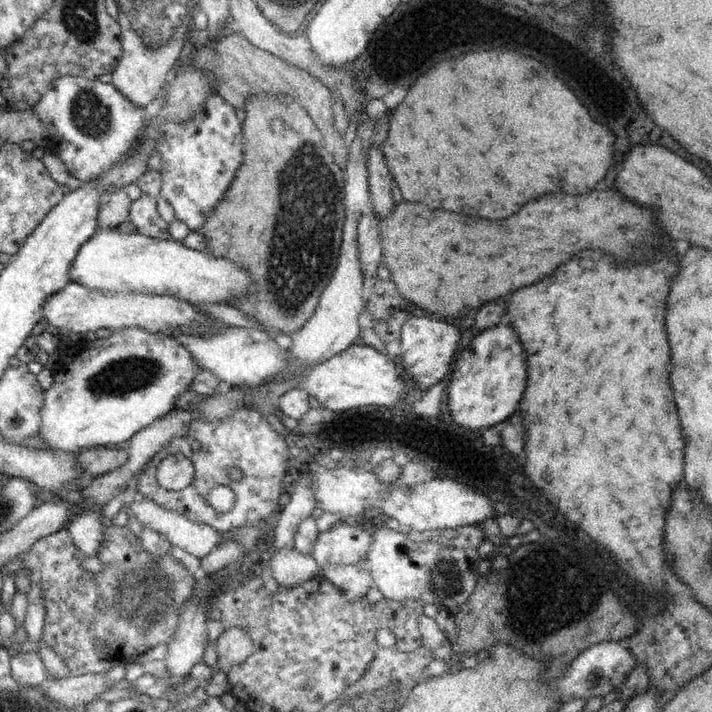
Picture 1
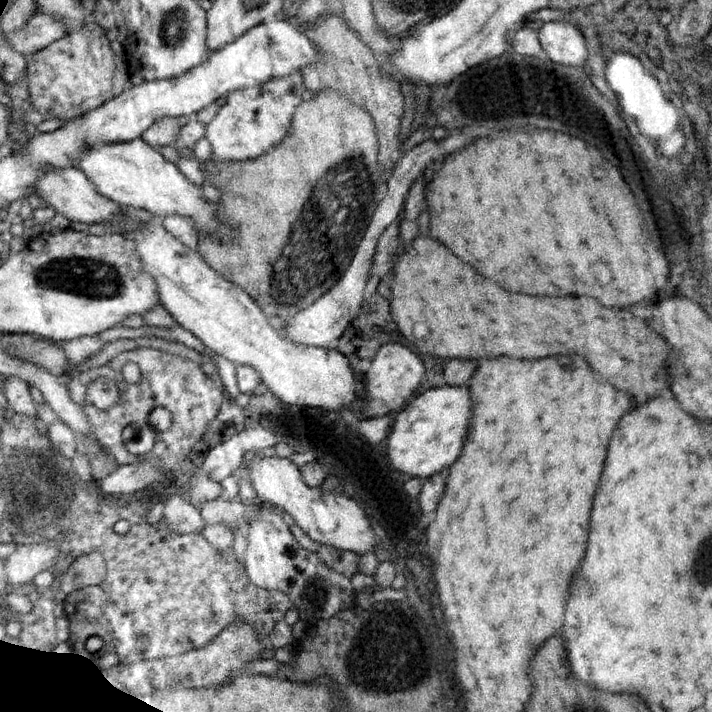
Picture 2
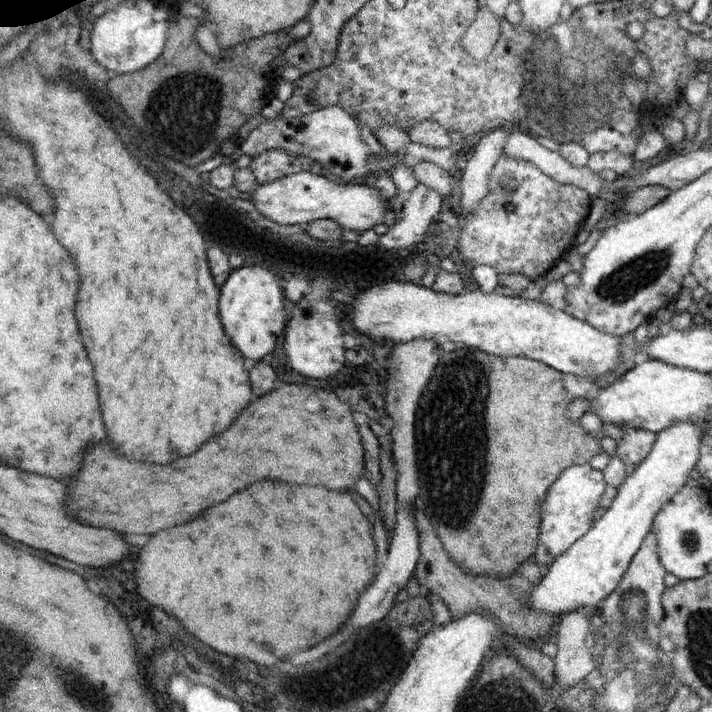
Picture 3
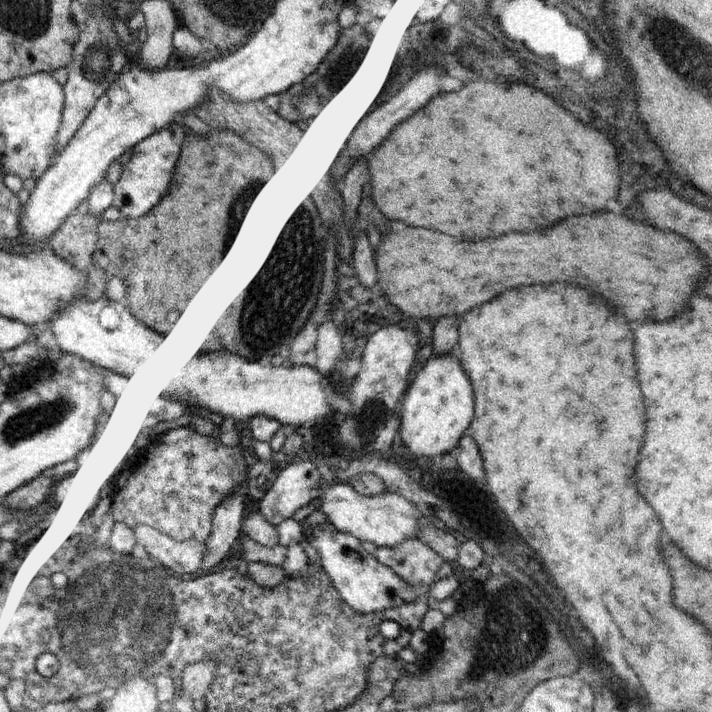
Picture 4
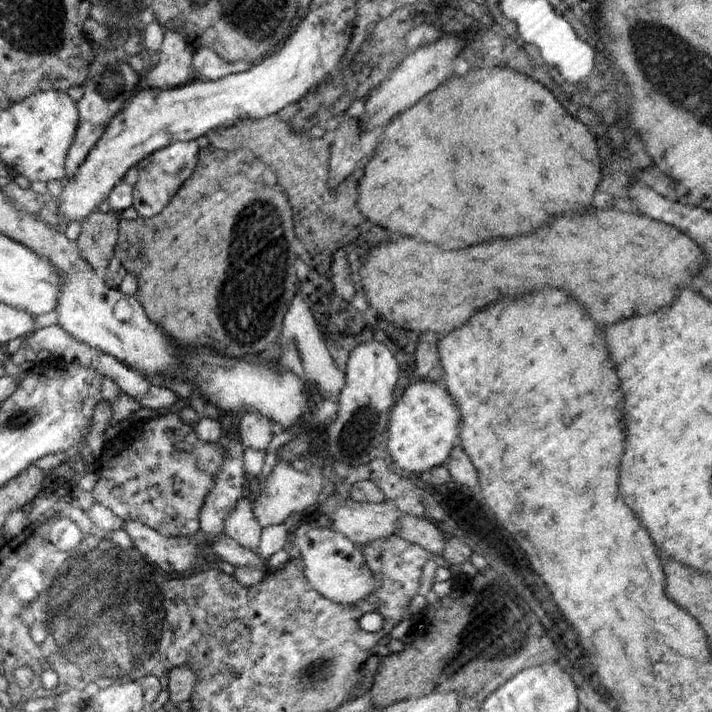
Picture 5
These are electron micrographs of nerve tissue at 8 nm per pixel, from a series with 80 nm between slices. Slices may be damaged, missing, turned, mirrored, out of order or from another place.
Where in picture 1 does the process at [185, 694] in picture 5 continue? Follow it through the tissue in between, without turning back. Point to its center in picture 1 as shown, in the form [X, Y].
[234, 646]

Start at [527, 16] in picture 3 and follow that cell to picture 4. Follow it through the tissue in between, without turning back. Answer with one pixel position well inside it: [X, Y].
[133, 705]

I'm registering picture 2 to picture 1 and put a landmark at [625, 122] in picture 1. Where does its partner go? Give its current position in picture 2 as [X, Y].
[674, 262]

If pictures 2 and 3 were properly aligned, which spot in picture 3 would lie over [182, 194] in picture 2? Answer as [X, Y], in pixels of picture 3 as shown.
[590, 408]

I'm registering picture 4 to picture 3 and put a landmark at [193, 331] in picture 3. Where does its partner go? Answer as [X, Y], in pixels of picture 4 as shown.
[514, 391]

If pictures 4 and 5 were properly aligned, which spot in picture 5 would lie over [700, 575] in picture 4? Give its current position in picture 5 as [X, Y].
[687, 571]

